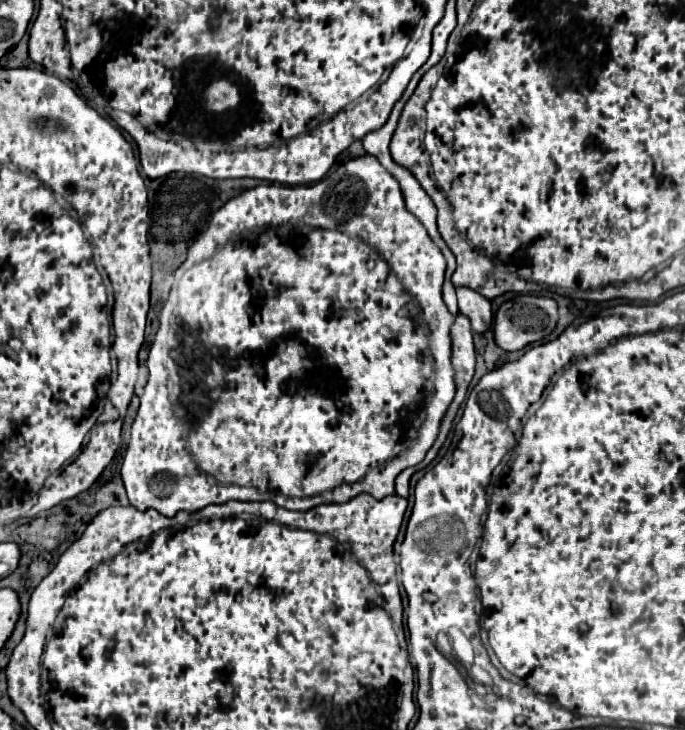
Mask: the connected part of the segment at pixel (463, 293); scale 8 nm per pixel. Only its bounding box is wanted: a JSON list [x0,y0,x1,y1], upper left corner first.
[457,286,493,332]

